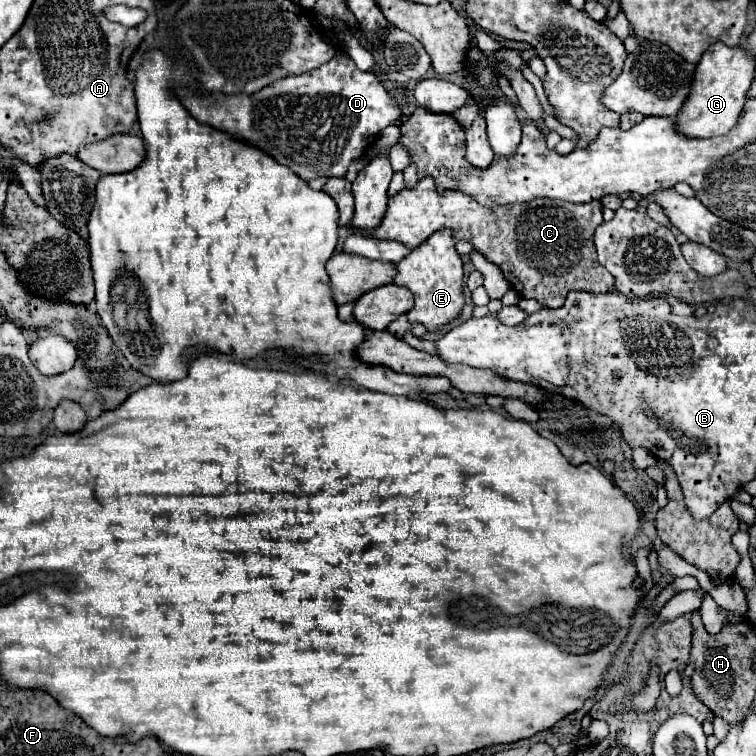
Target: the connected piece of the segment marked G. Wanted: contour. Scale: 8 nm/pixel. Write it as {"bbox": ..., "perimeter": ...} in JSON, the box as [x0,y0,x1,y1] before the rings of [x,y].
{"bbox":[675,43,755,139],"perimeter":[[[713,43],[697,63],[691,93],[675,117],[675,127],[679,133],[693,139],[709,139],[727,133],[743,111],[745,95],[753,77],[755,59],[743,47],[725,47],[723,43]]]}

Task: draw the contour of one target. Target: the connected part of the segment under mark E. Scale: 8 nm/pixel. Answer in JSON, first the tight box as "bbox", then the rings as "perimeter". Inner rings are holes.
{"bbox":[395,229,465,333],"perimeter":[[[449,229],[435,231],[431,239],[421,243],[417,249],[413,249],[403,261],[397,263],[397,277],[395,283],[407,287],[415,295],[415,307],[407,313],[407,319],[411,323],[421,323],[427,331],[437,333],[447,323],[457,319],[461,315],[461,309],[465,305],[463,299],[463,263],[459,253],[455,253],[453,237]]]}

